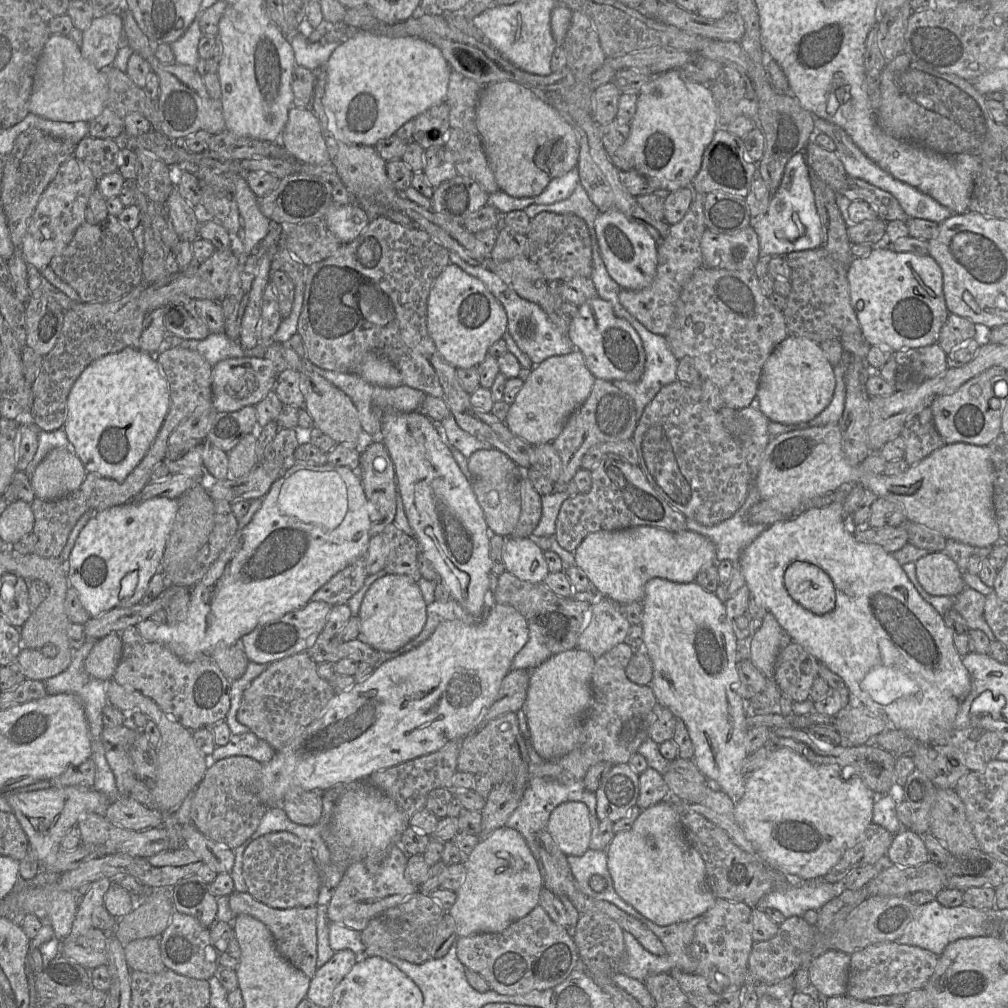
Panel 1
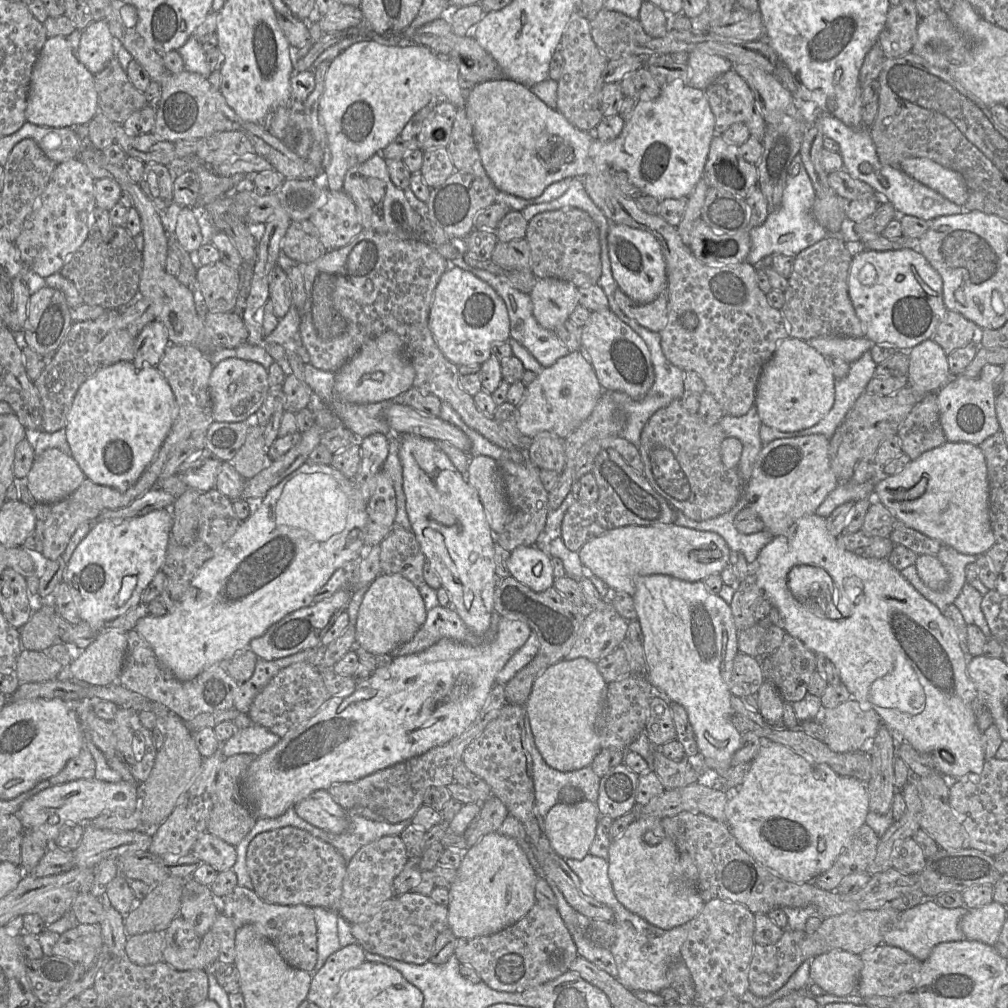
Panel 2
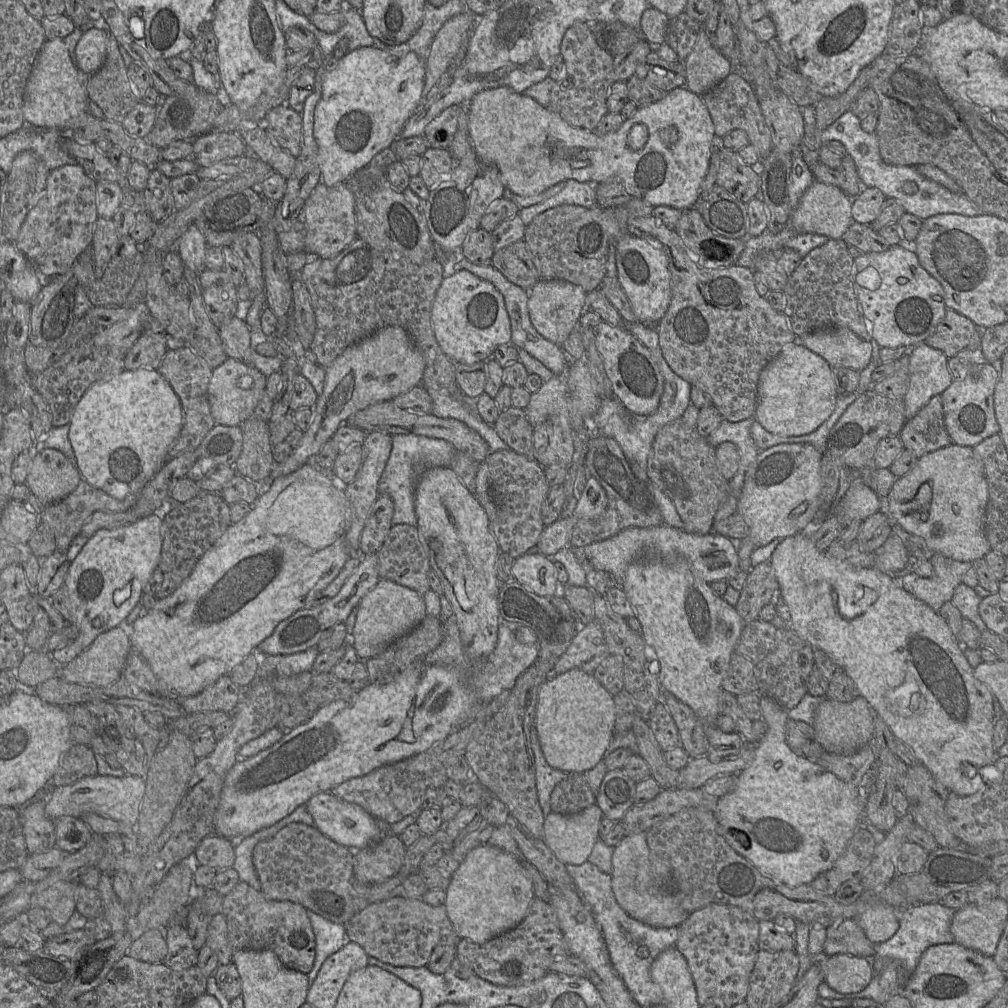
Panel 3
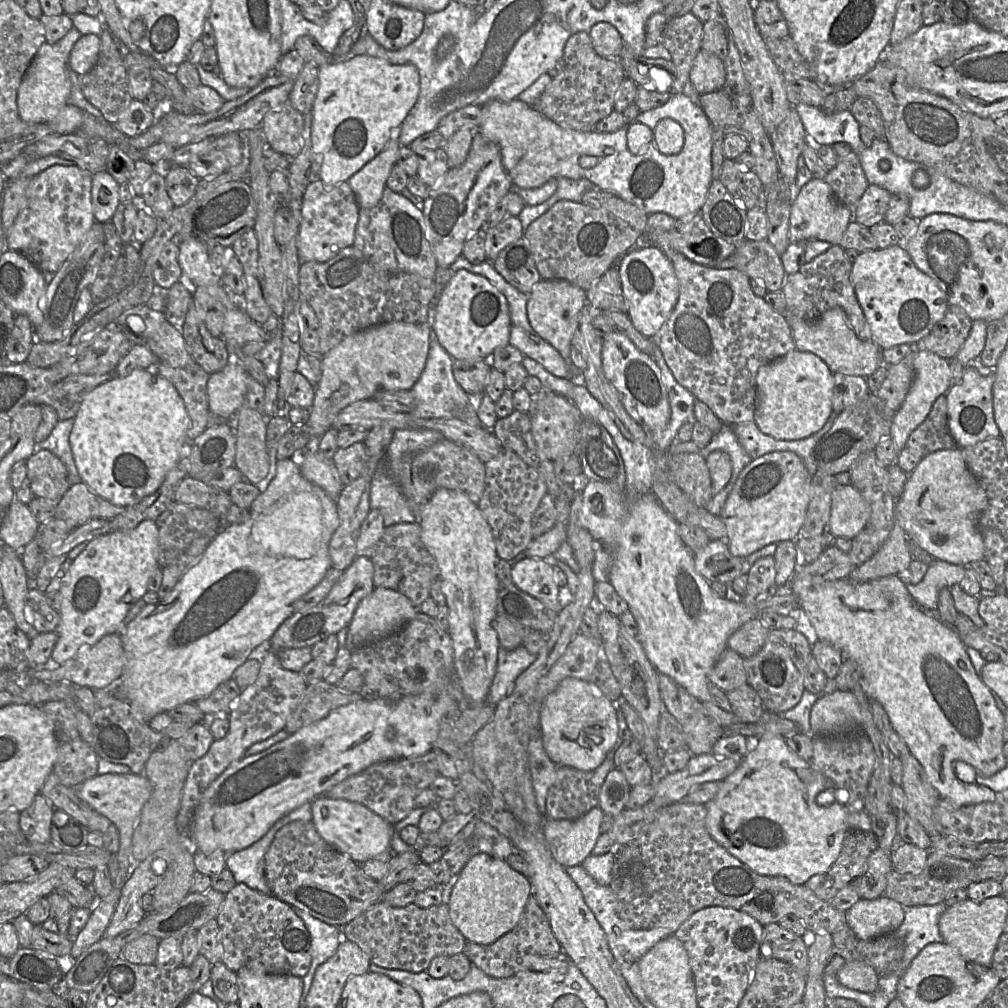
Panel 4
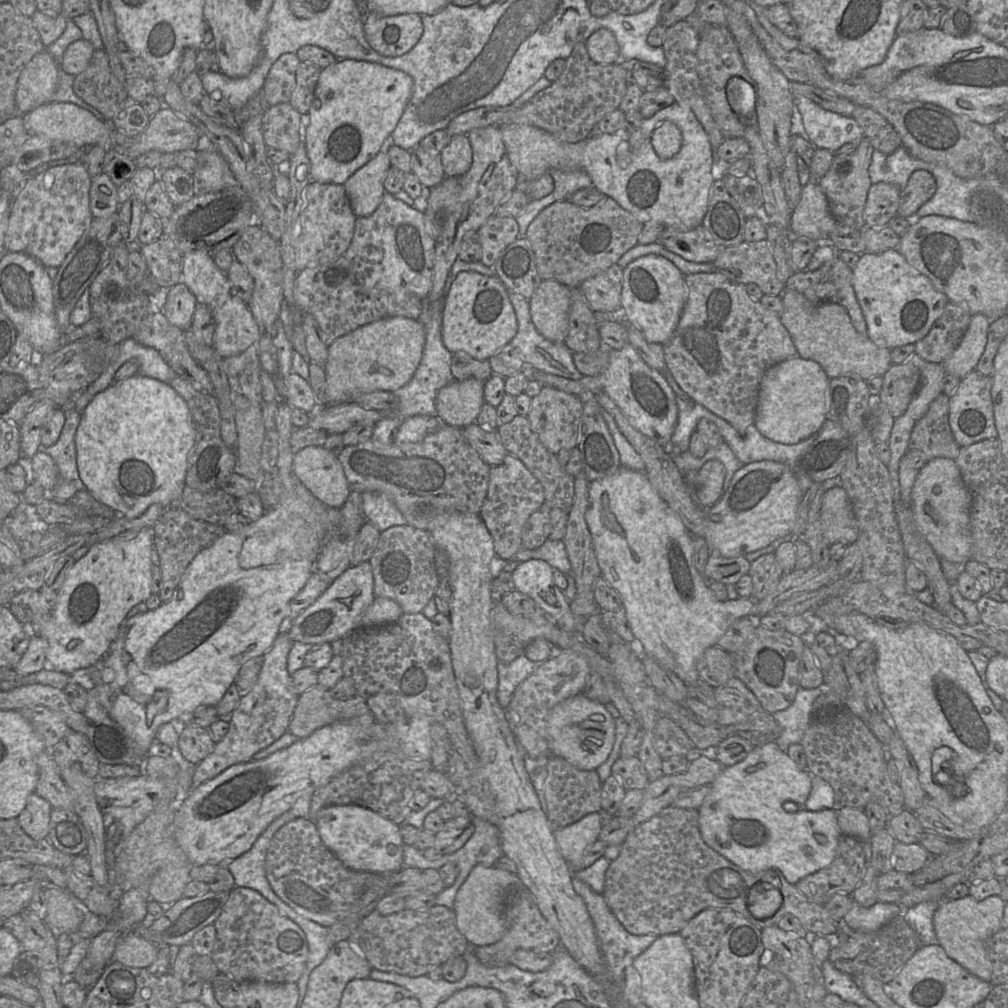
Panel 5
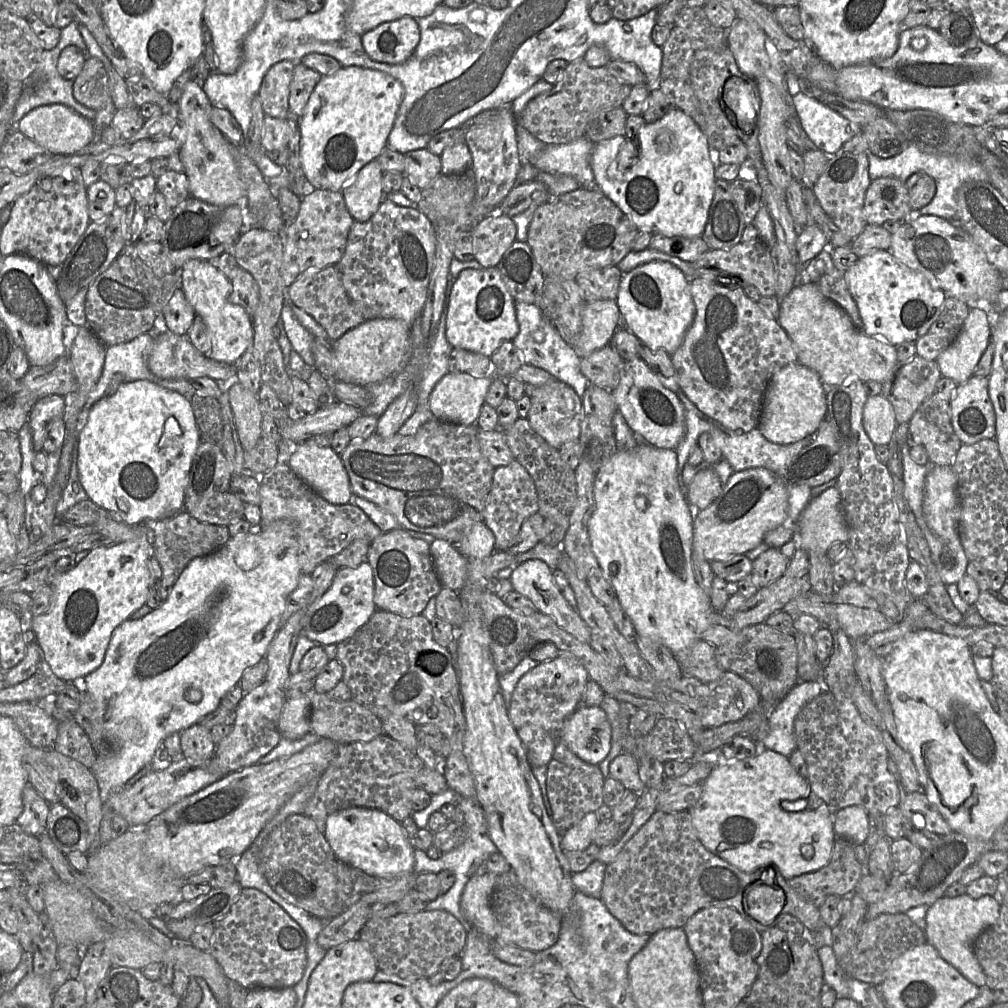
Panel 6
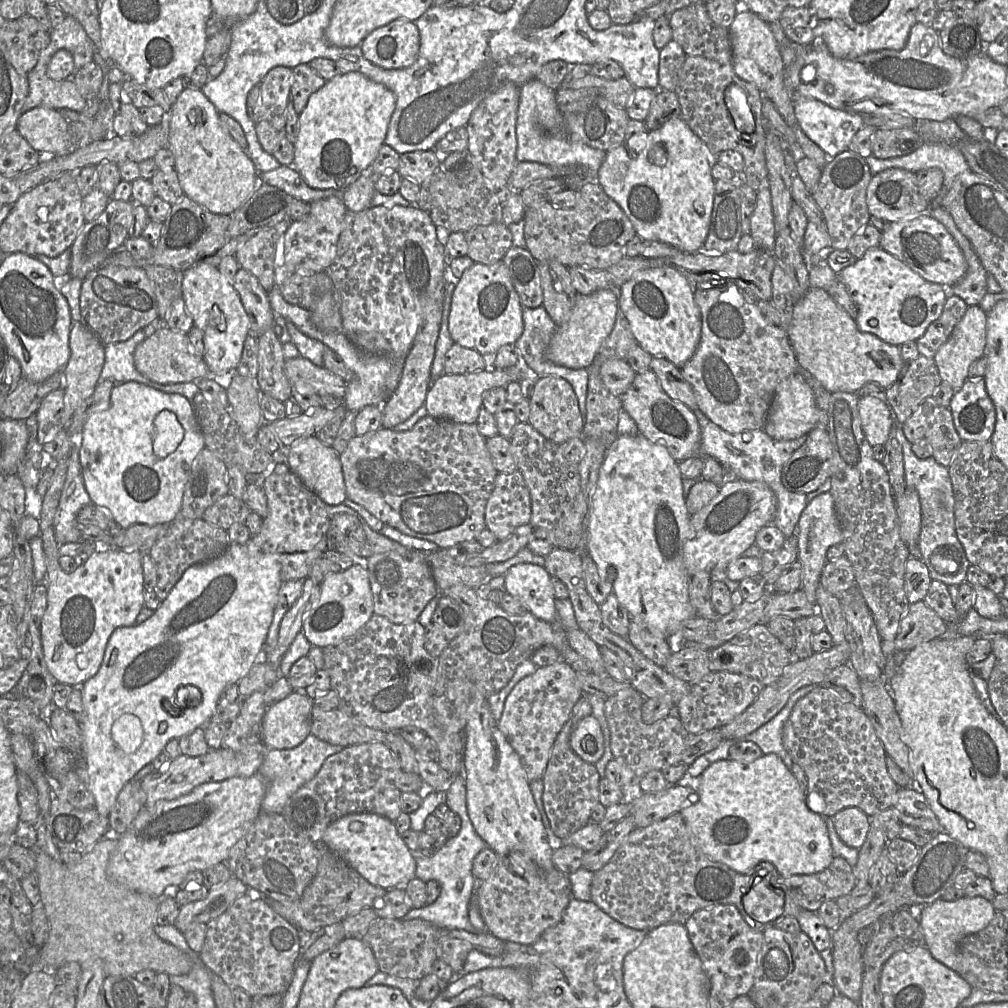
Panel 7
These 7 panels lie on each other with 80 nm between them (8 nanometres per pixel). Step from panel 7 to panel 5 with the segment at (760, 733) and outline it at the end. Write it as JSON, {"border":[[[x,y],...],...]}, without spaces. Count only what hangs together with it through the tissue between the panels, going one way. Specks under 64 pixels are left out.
{"border":[[[821,685],[811,689],[801,686],[788,708],[772,713],[782,730],[774,741],[781,750],[787,752],[789,745],[802,741],[813,721],[813,703],[821,694]]]}

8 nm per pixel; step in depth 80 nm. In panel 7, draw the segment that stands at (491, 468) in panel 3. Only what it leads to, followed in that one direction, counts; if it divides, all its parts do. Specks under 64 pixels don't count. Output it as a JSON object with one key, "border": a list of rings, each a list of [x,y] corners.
{"border":[[[521,472],[498,473],[485,509],[485,523],[503,541],[521,525],[530,523],[531,497]]]}

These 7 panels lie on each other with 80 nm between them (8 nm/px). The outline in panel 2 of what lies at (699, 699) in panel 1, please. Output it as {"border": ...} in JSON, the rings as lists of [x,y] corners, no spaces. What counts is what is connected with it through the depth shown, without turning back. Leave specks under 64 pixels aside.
{"border":[[[663,574],[639,576],[635,580],[632,598],[643,633],[642,646],[648,665],[649,683],[663,693],[668,701],[685,708],[695,733],[699,754],[709,769],[723,776],[731,767],[731,758],[741,739],[741,733],[731,721],[729,683],[733,660],[738,653],[738,630],[730,606],[719,595],[709,593],[703,581],[687,582]]]}

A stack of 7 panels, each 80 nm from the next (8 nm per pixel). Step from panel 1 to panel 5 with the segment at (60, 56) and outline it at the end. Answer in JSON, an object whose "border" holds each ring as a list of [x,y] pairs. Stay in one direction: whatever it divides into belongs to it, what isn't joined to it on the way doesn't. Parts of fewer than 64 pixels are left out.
{"border":[[[43,49],[29,61],[20,74],[15,96],[17,112],[24,115],[51,102],[58,82],[59,75],[55,60]]]}

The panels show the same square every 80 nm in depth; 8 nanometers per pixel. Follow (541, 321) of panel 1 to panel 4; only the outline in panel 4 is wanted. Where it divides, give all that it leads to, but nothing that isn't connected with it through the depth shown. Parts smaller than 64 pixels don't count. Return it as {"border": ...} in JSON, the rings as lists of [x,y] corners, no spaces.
{"border":[[[484,261],[481,264],[464,264],[463,269],[485,277],[491,284],[496,287],[506,298],[509,315],[510,315],[510,338],[509,343],[519,349],[519,351],[537,363],[541,364],[549,373],[562,379],[569,379],[576,385],[581,385],[580,376],[581,373],[571,371],[569,365],[566,364],[560,353],[547,341],[541,338],[530,326],[527,318],[527,301],[528,295],[518,291],[514,286],[509,284],[494,268],[492,262]]]}

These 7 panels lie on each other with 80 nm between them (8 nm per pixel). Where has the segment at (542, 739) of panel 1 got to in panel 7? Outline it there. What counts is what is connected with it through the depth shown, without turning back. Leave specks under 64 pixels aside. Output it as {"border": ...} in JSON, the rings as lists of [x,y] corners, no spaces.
{"border":[[[591,714],[581,719],[570,735],[572,750],[584,761],[595,764],[604,753],[604,736],[598,720]]]}

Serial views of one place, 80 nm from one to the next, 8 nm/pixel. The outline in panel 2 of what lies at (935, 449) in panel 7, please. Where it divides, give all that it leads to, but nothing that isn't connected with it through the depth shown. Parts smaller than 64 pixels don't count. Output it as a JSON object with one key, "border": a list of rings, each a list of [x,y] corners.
{"border":[[[937,394],[922,398],[907,415],[897,435],[902,452],[912,461],[947,441],[940,423]]]}

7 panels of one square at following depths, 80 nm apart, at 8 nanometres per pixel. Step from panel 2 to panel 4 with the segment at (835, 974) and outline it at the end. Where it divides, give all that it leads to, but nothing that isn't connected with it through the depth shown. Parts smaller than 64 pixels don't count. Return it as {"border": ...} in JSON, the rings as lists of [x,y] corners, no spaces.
{"border":[[[852,960],[846,962],[838,970],[836,978],[849,989],[873,993],[878,987],[879,976],[869,964],[859,960]]]}

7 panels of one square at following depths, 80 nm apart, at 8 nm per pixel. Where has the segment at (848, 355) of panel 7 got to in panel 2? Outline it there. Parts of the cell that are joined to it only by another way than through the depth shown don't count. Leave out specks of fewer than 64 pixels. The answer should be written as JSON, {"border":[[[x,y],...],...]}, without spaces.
{"border":[[[827,336],[809,339],[808,344],[823,356],[832,356],[852,363],[872,347],[866,337]]]}

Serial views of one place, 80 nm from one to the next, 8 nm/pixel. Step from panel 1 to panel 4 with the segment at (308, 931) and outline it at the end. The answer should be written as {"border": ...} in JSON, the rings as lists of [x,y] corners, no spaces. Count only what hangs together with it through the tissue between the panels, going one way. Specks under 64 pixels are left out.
{"border":[[[236,883],[225,894],[216,920],[223,946],[221,962],[235,973],[247,966],[253,970],[301,978],[307,974],[312,961],[310,934],[288,903],[272,894],[263,894],[243,883]]]}

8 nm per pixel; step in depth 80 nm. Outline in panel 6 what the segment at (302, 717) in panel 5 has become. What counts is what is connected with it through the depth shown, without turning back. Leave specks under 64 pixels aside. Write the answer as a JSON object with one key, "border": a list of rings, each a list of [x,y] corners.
{"border":[[[311,690],[310,699],[310,733],[320,738],[328,738],[339,745],[358,741],[370,741],[384,734],[381,720],[369,709],[350,699],[348,701],[331,700],[326,693]]]}

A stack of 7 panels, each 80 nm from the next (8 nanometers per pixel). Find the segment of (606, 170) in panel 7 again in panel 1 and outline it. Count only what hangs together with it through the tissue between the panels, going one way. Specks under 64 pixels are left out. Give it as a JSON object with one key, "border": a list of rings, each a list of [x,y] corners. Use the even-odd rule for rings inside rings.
{"border":[[[673,69],[652,75],[641,87],[636,112],[629,125],[630,134],[624,143],[624,159],[631,160],[634,170],[643,175],[653,188],[673,192],[691,187],[700,170],[704,151],[719,127],[718,110],[708,85],[691,81],[678,69]],[[505,80],[484,86],[476,107],[476,126],[499,190],[512,197],[538,196],[552,179],[578,166],[579,143],[572,126],[547,101],[517,82]]]}

